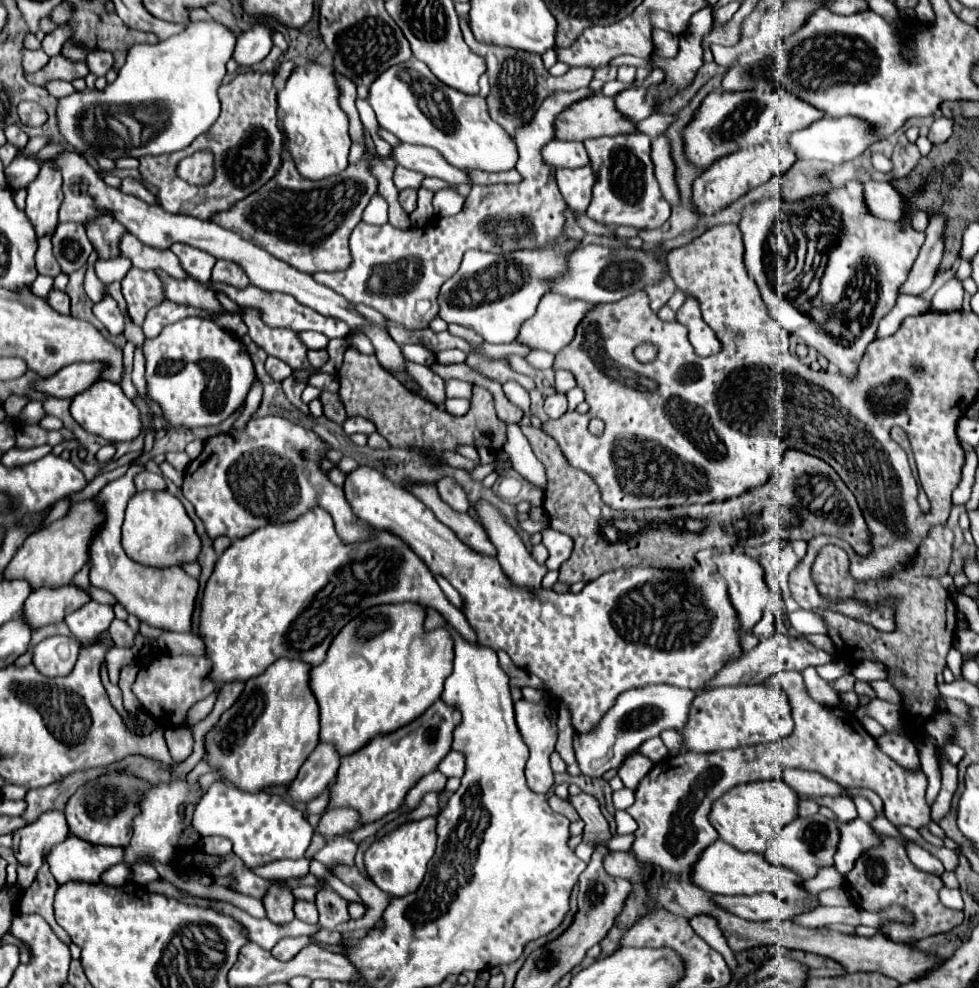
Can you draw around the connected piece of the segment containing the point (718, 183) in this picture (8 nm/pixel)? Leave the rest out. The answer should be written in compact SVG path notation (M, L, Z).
M779 141L775 145L763 145L763 147L751 147L745 151L737 151L733 155L727 155L725 159L719 159L713 163L709 169L705 169L695 181L693 181L693 205L695 211L701 215L713 215L727 205L735 203L739 197L743 197L747 191L755 189L757 185L769 181L775 175L775 169L779 167L779 173L785 173L793 163L795 163L793 149L785 143Z

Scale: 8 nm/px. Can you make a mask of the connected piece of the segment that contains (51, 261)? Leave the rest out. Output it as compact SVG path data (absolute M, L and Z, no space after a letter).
M45 237L45 239L39 241L39 249L37 249L37 255L35 255L35 259L37 259L37 271L43 273L43 275L57 277L57 275L61 273L61 269L59 269L59 265L57 265L55 257L49 253L49 251L51 251L51 249L49 249L49 243L51 243L49 237Z

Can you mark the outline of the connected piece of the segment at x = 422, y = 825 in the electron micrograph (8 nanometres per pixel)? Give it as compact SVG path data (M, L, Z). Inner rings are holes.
M425 817L419 821L405 821L397 829L389 831L385 837L373 841L365 851L365 869L371 881L381 889L387 891L391 897L407 895L421 885L421 879L427 871L427 863L435 853L437 833L435 833L435 817Z

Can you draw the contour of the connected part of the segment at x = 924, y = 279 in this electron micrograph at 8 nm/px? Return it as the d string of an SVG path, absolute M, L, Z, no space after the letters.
M935 215L925 229L925 243L907 275L907 281L899 287L899 295L919 295L923 293L935 279L941 255L943 255L943 227L945 219Z

